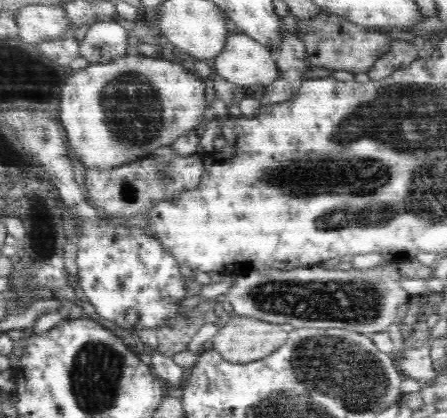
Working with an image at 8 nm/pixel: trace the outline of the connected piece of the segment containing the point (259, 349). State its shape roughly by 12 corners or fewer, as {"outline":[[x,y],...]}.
{"outline":[[232,315],[210,340],[227,362],[247,364],[288,340],[281,324]]}

